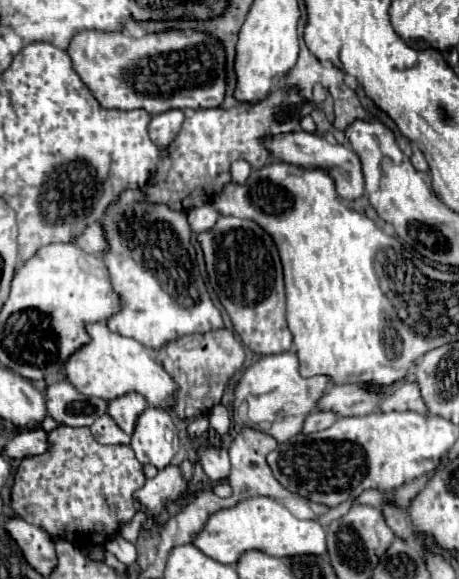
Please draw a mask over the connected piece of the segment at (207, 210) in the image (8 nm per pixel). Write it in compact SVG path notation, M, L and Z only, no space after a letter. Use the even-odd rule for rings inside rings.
M204 203L202 207L194 207L188 211L188 223L194 233L208 231L218 219L218 211L212 207L212 203Z

